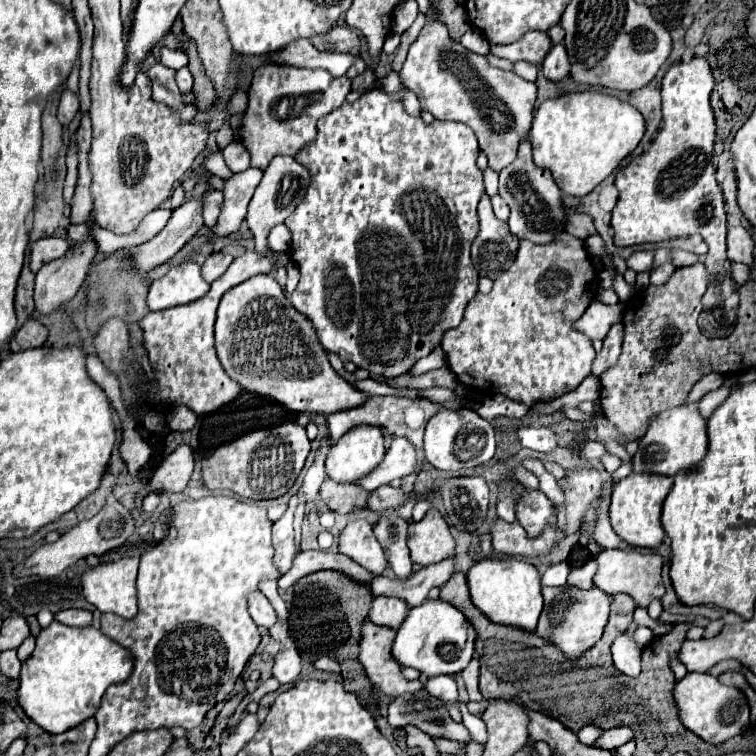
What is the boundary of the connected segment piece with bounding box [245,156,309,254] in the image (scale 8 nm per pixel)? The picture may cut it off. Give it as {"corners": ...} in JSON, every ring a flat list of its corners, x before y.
{"corners":[[275,156,271,160,271,164,267,166,261,184,257,186,251,202,249,202,249,212,247,212,247,224,253,232,255,241,255,250,261,254,269,254,271,248,268,245,267,234,275,224,285,222,285,218,297,208,297,204,301,204,301,200,305,198,309,186,309,170,299,164,293,156]]}

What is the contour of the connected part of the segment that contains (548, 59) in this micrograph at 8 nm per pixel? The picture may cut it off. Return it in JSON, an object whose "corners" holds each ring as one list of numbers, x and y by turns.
{"corners":[[555,44,543,60,543,74,547,80,561,80,569,74,569,58,563,44]]}

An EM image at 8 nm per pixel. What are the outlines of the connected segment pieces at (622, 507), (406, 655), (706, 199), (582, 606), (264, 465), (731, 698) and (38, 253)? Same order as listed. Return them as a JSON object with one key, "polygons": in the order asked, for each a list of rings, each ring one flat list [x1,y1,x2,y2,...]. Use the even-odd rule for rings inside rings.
{"polygons":[[[631,472,627,478,617,482,613,488,611,506,609,506,611,526,617,532,617,536,631,546,659,548,665,538,665,530,661,526,661,508,671,486,673,486,671,476,637,474,637,472]],[[425,600,423,604,409,608,405,622,399,626,393,642,393,658,401,666,409,666,427,676,451,676,469,664,473,656,475,630,467,618,451,604,439,600]],[[705,58,669,66,661,86,663,120,659,134,645,154,615,176,619,198,611,212,611,226,615,230,615,246,635,246,701,234,709,246,705,266,709,274,719,280,725,272,717,270,727,266,729,258,725,246,727,220,723,192,715,180,711,156,715,140,715,118,709,106,711,90,713,74]],[[565,584,559,588,543,588,543,598,545,606,535,634,557,646,567,658,577,660,601,638,611,612,611,596,599,588,581,590,577,586]],[[295,422,255,430,225,446,219,446,209,456,205,456,203,480,205,486,211,490,231,490,241,498,253,498,253,500,279,498,295,484,309,450,311,442,305,434,305,428],[295,464,297,464,297,476,295,476]],[[689,672,683,680,679,680,675,684,673,696,679,706,681,722,691,732,695,732,697,736,701,736,703,740,707,740,711,744,719,744,719,742,725,742,725,740,741,734,749,724,749,704,745,700,745,696,733,686,721,684,711,674]],[[41,238,31,246,31,270,39,270,45,262,51,262,55,258,65,256,71,250,67,240,61,238]]]}

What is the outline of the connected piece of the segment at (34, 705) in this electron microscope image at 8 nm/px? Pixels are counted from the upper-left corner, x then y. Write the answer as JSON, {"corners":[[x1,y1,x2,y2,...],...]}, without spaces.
{"corners":[[57,620,37,636,33,654,23,662,19,676,17,702,25,714,49,734,61,734,95,716,105,690,129,680,133,672,131,652,109,640,101,630,73,628]]}

